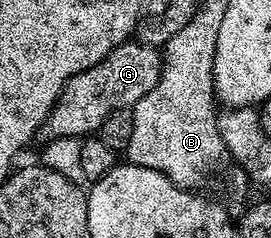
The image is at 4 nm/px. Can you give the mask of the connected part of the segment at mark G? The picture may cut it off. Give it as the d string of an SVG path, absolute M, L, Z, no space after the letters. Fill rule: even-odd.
M135 38L128 40L125 44L119 44L104 60L97 62L97 66L89 66L89 70L69 78L62 94L59 95L58 104L52 108L47 116L45 132L48 133L46 135L51 138L56 136L87 138L98 133L99 127L114 111L134 109L137 101L145 98L145 94L149 94L149 90L153 90L153 86L157 86L162 69L163 57L158 47L142 43Z

